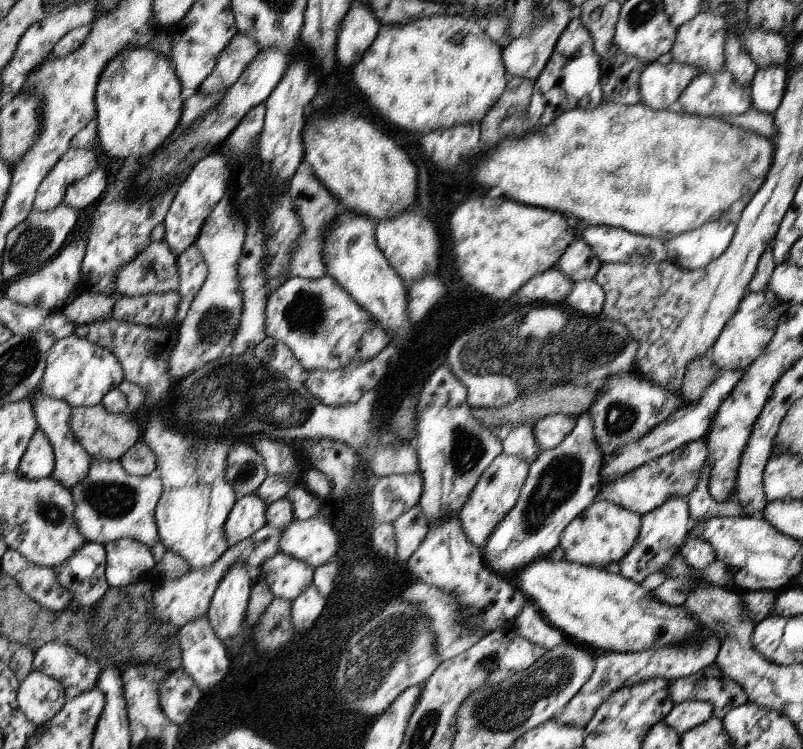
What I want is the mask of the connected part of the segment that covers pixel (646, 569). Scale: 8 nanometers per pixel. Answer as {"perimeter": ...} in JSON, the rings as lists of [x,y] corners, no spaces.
{"perimeter":[[[680,496],[668,499],[662,506],[642,516],[638,538],[628,554],[625,554],[619,562],[620,574],[637,583],[641,583],[652,573],[664,571],[667,568],[669,562],[679,554],[682,544],[695,524],[690,516],[687,501]]]}

